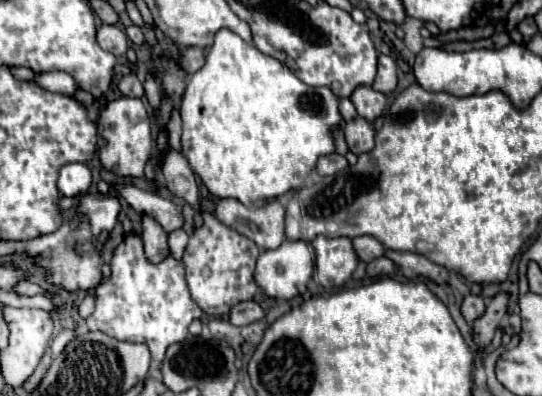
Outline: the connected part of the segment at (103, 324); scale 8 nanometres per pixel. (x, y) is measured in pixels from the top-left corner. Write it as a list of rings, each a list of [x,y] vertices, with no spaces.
[[[128,234],[124,238],[124,242],[116,248],[114,256],[112,256],[112,278],[108,282],[102,282],[96,288],[96,310],[92,312],[92,316],[86,320],[90,330],[102,330],[108,332],[108,336],[114,336],[118,340],[128,340],[128,342],[142,342],[150,348],[152,358],[162,362],[164,360],[164,352],[170,344],[180,342],[188,336],[188,326],[194,318],[200,318],[202,310],[198,308],[198,304],[192,300],[190,290],[186,286],[184,280],[184,264],[174,260],[172,256],[168,256],[164,262],[160,264],[150,264],[144,256],[144,248],[142,248],[142,240],[134,234]]]

